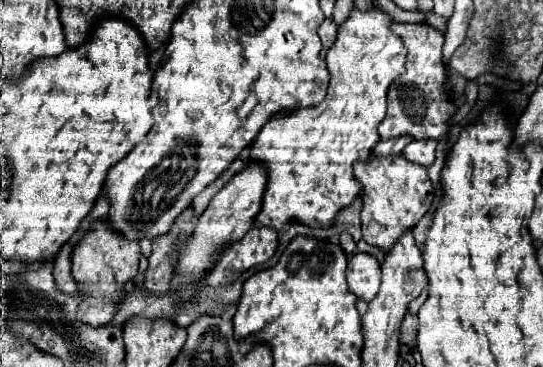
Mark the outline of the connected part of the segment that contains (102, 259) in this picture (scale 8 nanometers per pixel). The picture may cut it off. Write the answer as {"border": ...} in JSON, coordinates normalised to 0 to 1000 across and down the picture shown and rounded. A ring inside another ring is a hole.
{"border":[[[175,602],[171,624],[138,668],[134,678],[134,728],[131,749],[134,766],[145,777],[145,798],[153,798],[149,831],[145,831],[145,875],[190,891],[208,875],[212,842],[223,831],[223,820],[234,809],[230,771],[245,766],[256,733],[256,668],[249,657],[230,657],[227,640],[204,629],[197,608]]]}

